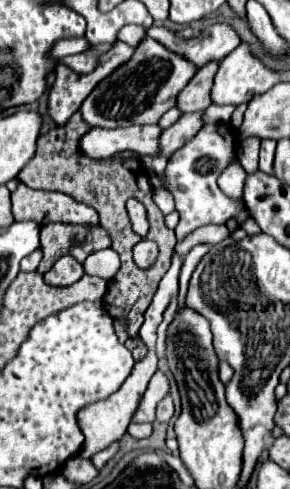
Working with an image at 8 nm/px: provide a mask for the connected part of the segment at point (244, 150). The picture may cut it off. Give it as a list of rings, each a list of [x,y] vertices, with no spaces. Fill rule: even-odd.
[[[249,137],[239,141],[237,145],[237,157],[241,161],[241,165],[249,175],[259,171],[259,151],[261,139],[257,137]]]

